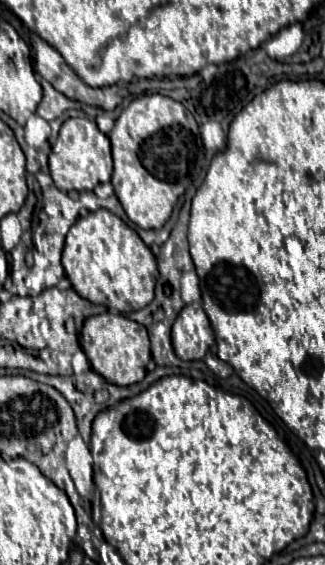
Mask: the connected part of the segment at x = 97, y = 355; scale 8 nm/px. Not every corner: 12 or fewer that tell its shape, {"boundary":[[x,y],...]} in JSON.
{"boundary":[[114,313],[88,317],[80,345],[106,383],[142,381],[146,329]]}

